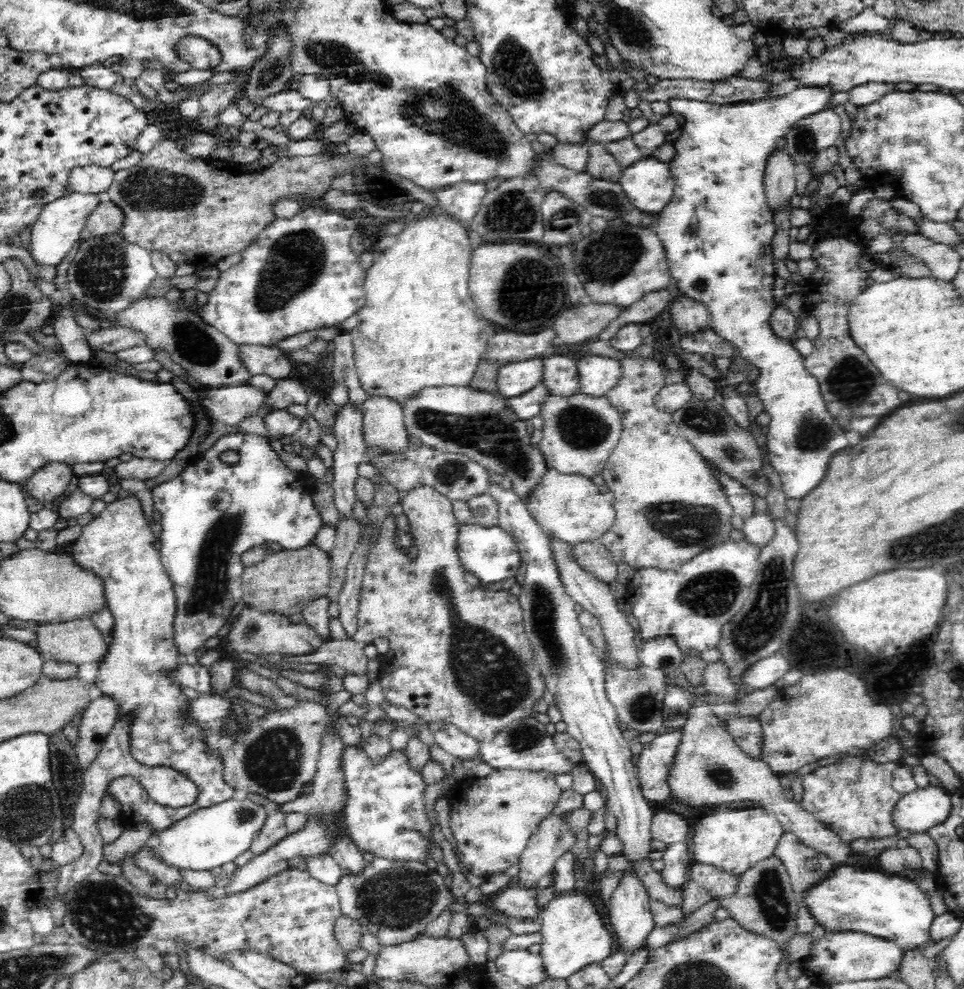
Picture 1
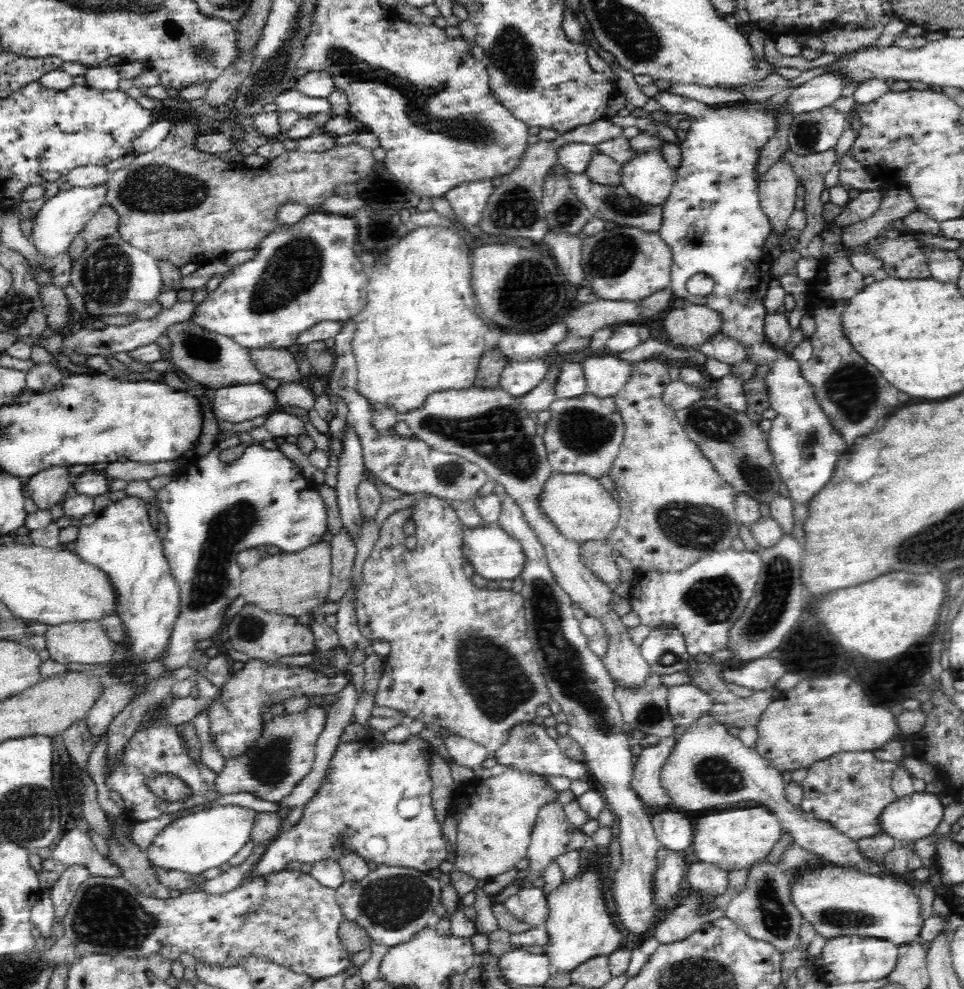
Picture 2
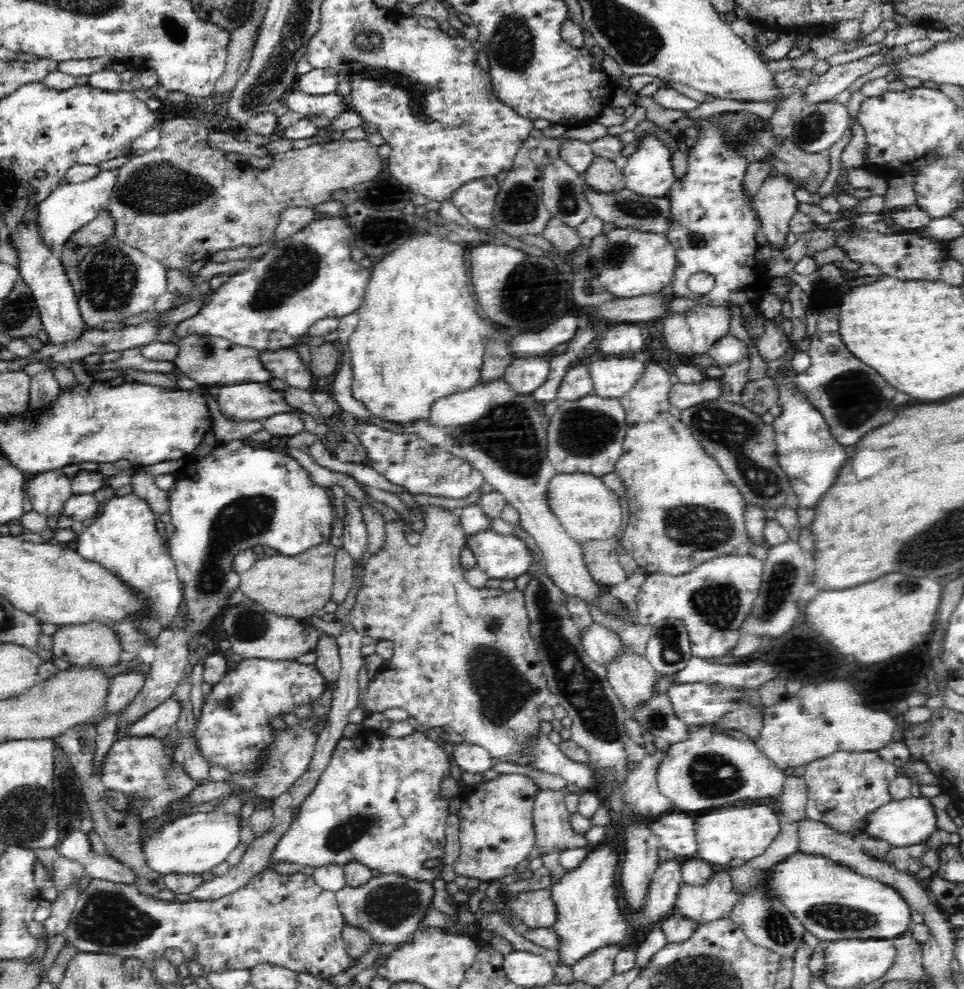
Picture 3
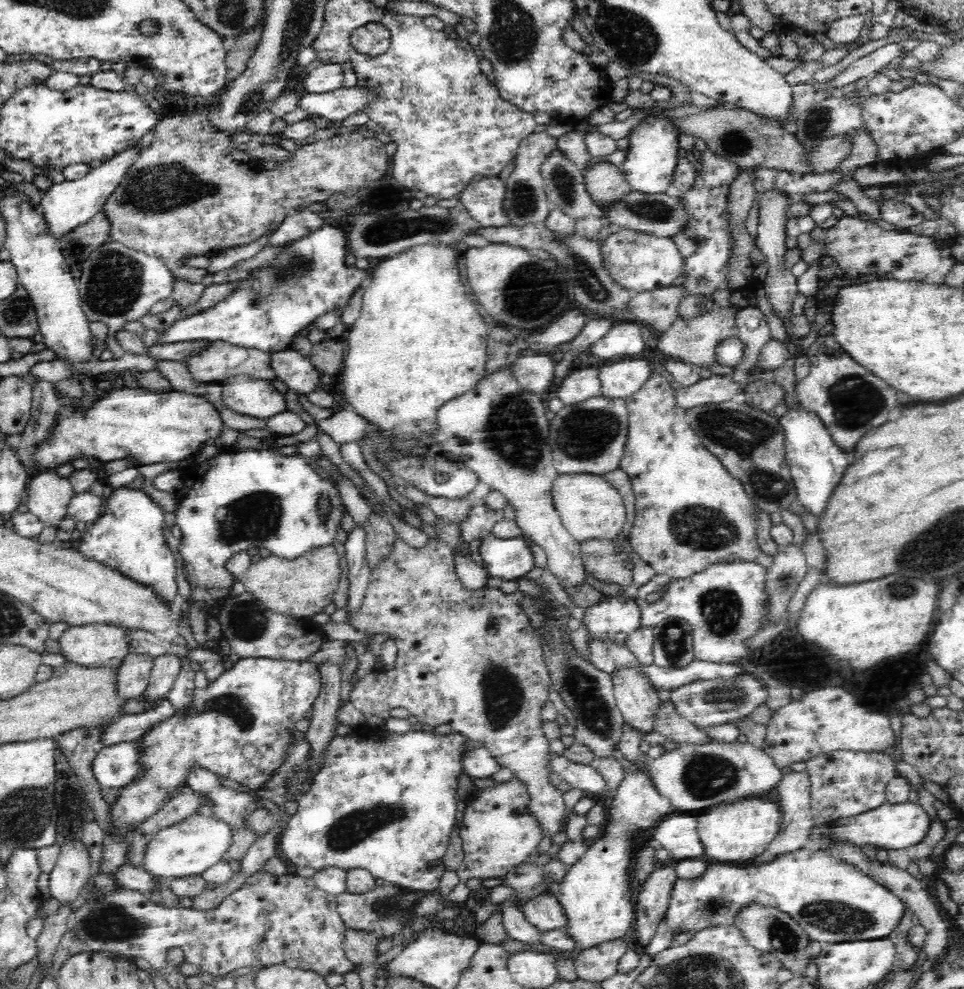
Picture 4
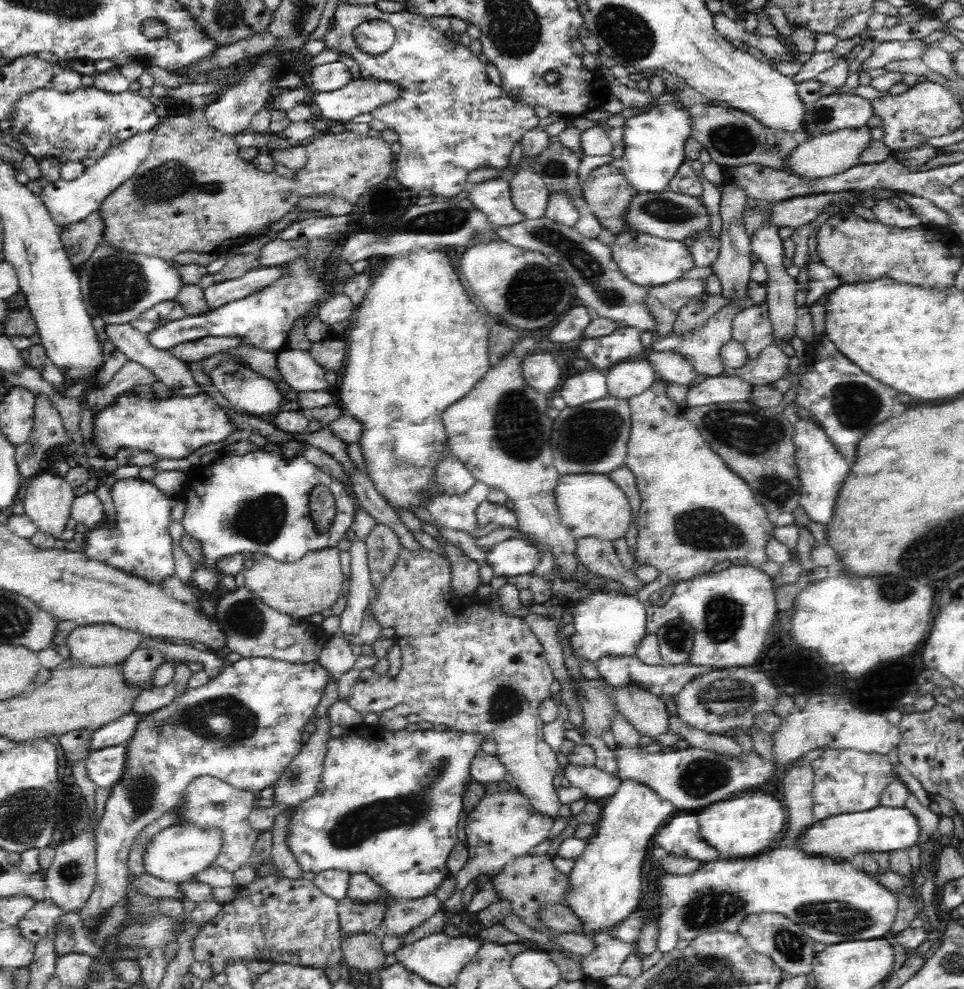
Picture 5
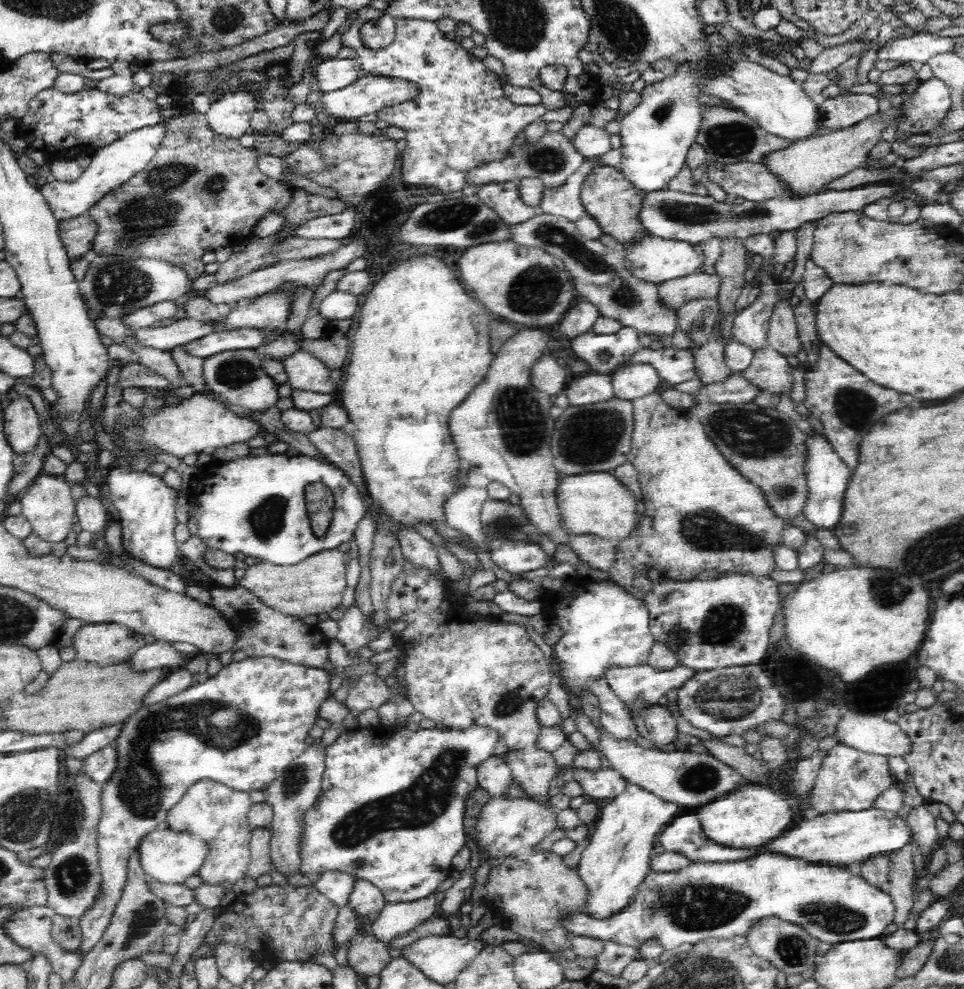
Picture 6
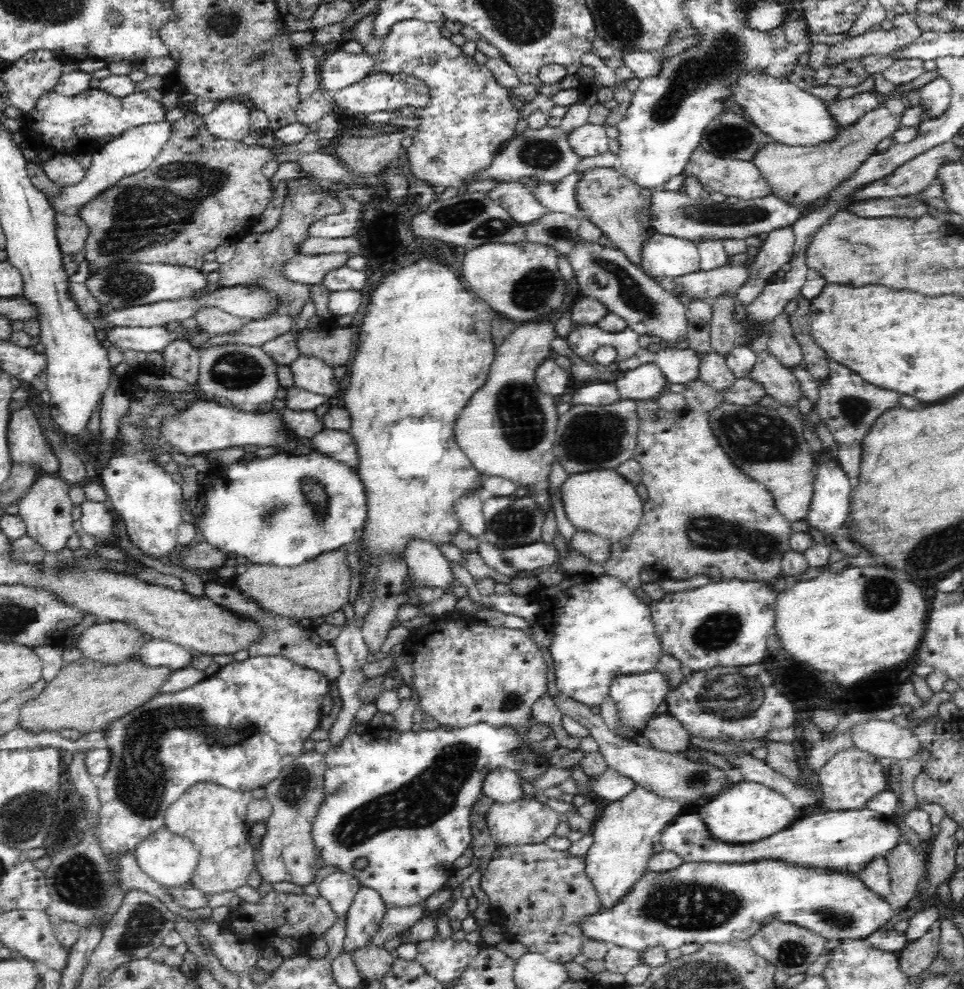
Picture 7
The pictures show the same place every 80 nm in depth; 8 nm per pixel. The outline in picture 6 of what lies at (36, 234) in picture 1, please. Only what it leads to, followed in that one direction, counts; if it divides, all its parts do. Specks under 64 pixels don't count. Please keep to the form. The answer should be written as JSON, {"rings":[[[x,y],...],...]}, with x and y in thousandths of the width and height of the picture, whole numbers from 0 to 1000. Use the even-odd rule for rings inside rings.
{"rings":[[[165,124],[157,129],[133,133],[129,140],[96,155],[95,164],[79,182],[68,184],[57,181],[40,189],[55,217],[64,224],[91,216],[91,212],[100,208],[112,194],[127,188],[151,168],[163,153],[170,132],[170,125]]]}

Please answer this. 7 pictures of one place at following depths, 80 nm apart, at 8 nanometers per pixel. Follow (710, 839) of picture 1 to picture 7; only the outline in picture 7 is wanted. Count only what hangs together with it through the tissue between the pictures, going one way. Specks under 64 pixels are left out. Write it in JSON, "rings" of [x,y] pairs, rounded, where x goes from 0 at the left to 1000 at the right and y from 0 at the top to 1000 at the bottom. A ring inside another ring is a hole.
{"rings":[[[768,790],[753,797],[743,807],[726,815],[726,825],[734,842],[743,850],[755,853],[781,853],[800,847],[818,837],[832,824],[808,801],[791,793],[780,790]]]}

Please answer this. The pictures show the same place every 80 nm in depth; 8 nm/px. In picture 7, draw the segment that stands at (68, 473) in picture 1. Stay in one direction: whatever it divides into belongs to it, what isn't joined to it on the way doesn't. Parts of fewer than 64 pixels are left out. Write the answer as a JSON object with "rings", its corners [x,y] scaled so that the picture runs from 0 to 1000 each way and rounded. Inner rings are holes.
{"rings":[[[43,479],[19,506],[19,520],[27,529],[27,540],[48,553],[48,558],[56,559],[68,554],[73,541],[78,538],[75,535],[75,516],[78,510],[71,498],[74,492],[65,483]]]}

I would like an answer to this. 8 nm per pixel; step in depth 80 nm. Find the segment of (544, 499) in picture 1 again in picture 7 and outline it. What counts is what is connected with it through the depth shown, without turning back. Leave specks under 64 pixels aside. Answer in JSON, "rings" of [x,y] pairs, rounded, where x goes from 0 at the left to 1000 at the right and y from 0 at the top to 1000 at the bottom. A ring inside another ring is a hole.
{"rings":[[[638,474],[614,475],[589,480],[582,489],[586,519],[600,538],[610,538],[641,548],[654,542],[664,530],[667,508],[660,492],[647,485]]]}

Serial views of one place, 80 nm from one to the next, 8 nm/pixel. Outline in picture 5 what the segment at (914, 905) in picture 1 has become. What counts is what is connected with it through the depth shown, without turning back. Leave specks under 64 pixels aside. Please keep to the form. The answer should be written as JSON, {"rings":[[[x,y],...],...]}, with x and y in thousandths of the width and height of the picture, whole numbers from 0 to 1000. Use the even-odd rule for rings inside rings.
{"rings":[[[830,857],[824,858],[803,858],[799,861],[788,862],[790,866],[783,866],[778,869],[772,870],[745,870],[737,871],[728,874],[728,877],[724,882],[715,886],[701,886],[699,884],[684,884],[686,888],[685,896],[685,910],[683,910],[683,937],[684,944],[682,945],[680,962],[694,963],[702,958],[704,950],[718,951],[720,948],[726,946],[726,944],[732,944],[745,940],[763,941],[766,942],[766,935],[769,930],[773,928],[775,924],[787,923],[787,922],[806,922],[820,928],[824,932],[831,934],[836,939],[837,947],[842,949],[844,953],[851,953],[857,956],[868,954],[871,952],[881,952],[885,949],[891,949],[892,951],[906,950],[916,948],[917,945],[924,940],[924,936],[929,930],[929,924],[932,924],[933,908],[928,902],[921,900],[919,897],[912,894],[906,886],[902,886],[899,882],[891,882],[886,880],[884,874],[880,871],[871,870],[870,868],[856,868],[855,865],[848,865],[844,862],[838,862],[836,859]]]}

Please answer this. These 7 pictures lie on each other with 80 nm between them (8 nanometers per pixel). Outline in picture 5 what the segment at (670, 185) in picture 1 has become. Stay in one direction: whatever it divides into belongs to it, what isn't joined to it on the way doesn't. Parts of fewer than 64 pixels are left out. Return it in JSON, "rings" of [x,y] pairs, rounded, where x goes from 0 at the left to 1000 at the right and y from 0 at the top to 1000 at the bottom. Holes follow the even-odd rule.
{"rings":[[[692,90],[689,97],[676,99],[676,109],[649,121],[646,127],[648,152],[638,165],[662,195],[684,195],[692,192],[696,180],[710,164],[710,145],[716,140],[718,129],[713,109]]]}

